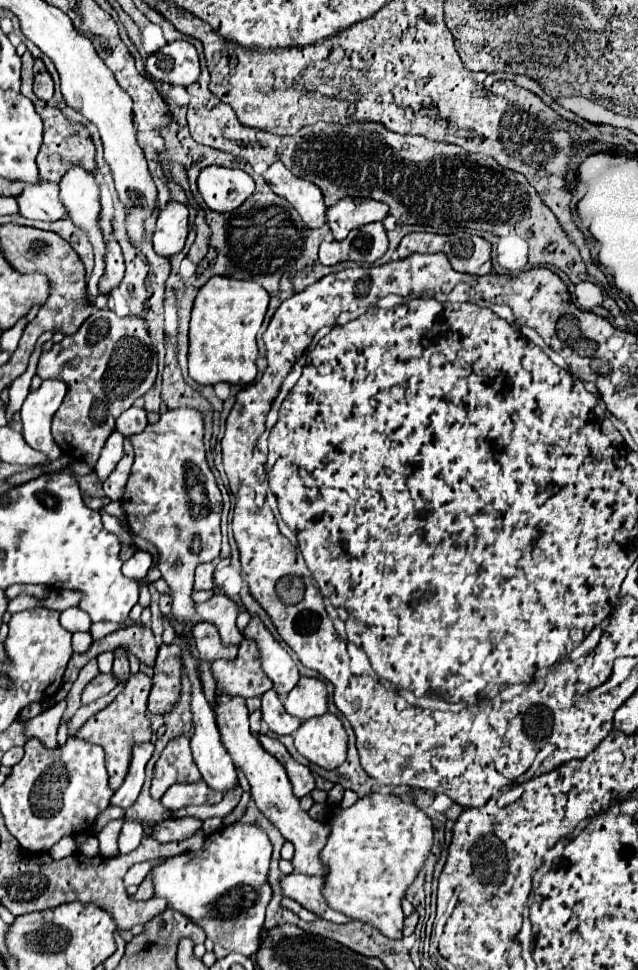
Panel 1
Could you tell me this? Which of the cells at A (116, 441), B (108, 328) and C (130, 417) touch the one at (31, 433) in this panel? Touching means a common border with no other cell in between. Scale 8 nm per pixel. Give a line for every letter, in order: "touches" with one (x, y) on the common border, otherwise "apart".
A: apart
B: touches (56, 411)
C: apart

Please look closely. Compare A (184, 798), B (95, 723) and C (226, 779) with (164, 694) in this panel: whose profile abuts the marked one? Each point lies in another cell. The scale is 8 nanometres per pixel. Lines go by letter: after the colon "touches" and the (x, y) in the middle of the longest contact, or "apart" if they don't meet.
A: apart
B: touches (148, 695)
C: touches (181, 658)

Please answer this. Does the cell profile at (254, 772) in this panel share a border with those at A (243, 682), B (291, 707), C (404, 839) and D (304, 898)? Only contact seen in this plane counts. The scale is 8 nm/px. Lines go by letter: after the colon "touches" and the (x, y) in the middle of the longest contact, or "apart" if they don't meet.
A: touches (231, 694)
B: apart
C: touches (324, 847)
D: touches (308, 874)

